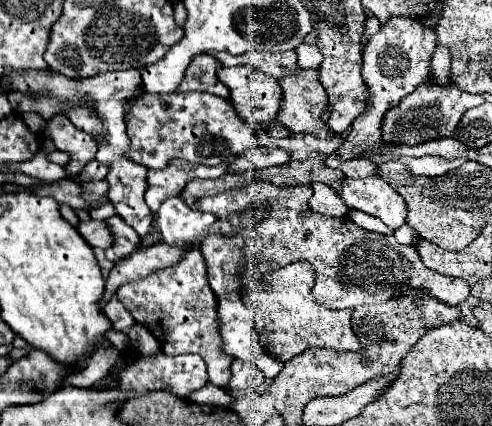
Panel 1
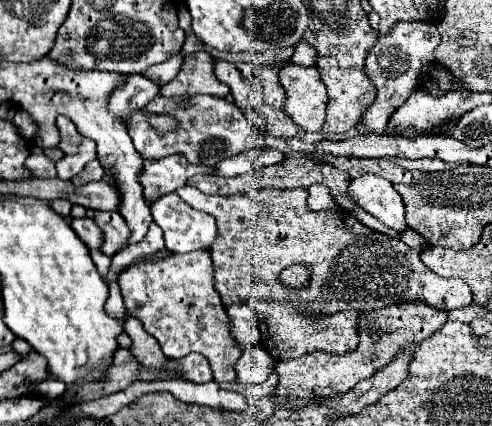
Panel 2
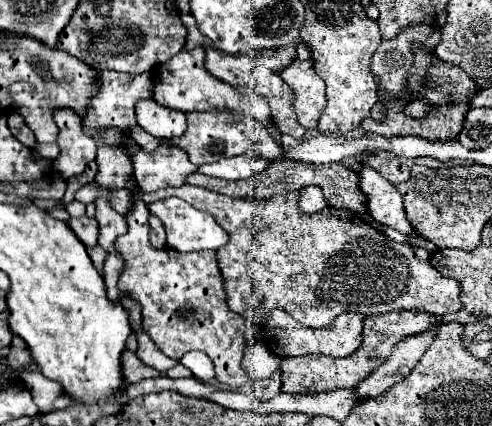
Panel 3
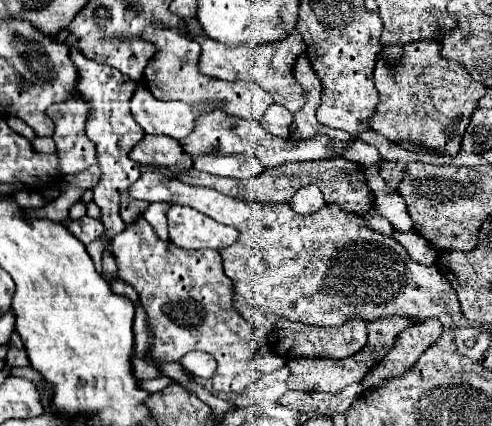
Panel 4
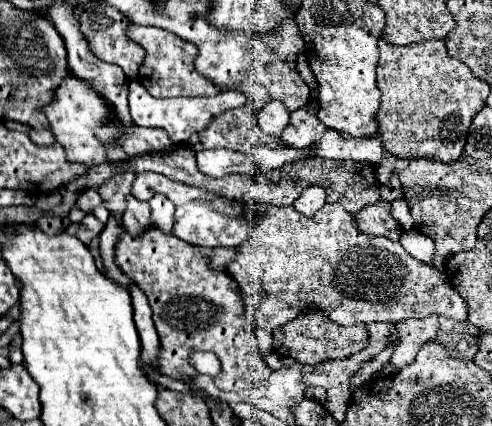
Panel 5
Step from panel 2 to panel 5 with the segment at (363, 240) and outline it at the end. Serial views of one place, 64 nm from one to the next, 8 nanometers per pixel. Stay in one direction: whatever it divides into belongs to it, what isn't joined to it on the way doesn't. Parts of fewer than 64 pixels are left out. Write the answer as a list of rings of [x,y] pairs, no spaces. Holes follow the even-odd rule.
[[[140,172],[132,184],[132,196],[138,200],[150,200],[156,194],[168,196],[176,206],[186,204],[192,200],[208,202],[216,212],[222,212],[228,218],[248,218],[252,220],[254,228],[244,240],[236,252],[238,256],[228,264],[226,272],[238,282],[244,298],[244,308],[254,318],[254,332],[260,346],[260,352],[273,351],[272,330],[302,316],[306,310],[320,310],[328,320],[352,326],[352,324],[370,324],[370,322],[400,322],[406,318],[426,318],[430,314],[446,316],[464,322],[468,318],[466,302],[458,296],[458,292],[444,280],[444,274],[428,264],[418,262],[412,258],[400,242],[370,238],[360,232],[356,232],[356,222],[352,216],[340,208],[340,204],[326,204],[322,206],[314,216],[306,218],[298,214],[292,206],[270,206],[270,204],[238,204],[234,200],[228,200],[224,196],[218,196],[214,192],[186,186],[180,182],[172,182],[166,176],[160,176],[156,172]]]

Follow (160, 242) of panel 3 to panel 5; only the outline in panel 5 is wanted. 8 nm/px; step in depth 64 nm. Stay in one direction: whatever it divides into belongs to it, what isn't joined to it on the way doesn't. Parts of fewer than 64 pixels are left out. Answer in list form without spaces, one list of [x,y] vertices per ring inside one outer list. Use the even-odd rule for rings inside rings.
[[[154,196],[150,200],[150,212],[152,212],[152,224],[164,234],[172,232],[172,214],[174,214],[174,204],[166,196]]]

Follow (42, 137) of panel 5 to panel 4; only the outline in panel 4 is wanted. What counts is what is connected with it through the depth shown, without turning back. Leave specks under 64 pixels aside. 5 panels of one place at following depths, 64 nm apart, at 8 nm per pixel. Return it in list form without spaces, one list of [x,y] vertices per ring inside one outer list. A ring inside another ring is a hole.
[[[34,138],[34,142],[32,142],[32,146],[36,148],[36,152],[44,152],[44,154],[48,154],[48,152],[56,152],[56,144],[54,144],[54,140],[52,138]]]

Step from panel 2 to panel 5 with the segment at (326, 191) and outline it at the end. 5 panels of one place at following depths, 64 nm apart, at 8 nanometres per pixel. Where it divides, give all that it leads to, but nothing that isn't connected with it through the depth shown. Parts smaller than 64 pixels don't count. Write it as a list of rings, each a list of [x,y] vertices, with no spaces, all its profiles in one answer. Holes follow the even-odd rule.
[[[312,186],[312,188],[306,188],[296,200],[294,200],[294,208],[296,212],[304,214],[304,216],[312,216],[316,210],[320,210],[324,204],[326,204],[326,194],[324,194],[324,188],[320,186]]]

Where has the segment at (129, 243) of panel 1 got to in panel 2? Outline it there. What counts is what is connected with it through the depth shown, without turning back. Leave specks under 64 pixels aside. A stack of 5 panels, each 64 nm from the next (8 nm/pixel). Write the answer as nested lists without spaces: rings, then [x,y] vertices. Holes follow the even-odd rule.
[[[96,212],[96,224],[104,232],[102,252],[106,256],[114,256],[116,252],[120,252],[120,248],[128,246],[130,228],[126,226],[126,222],[124,222],[124,218],[120,214],[114,214],[114,212]]]

